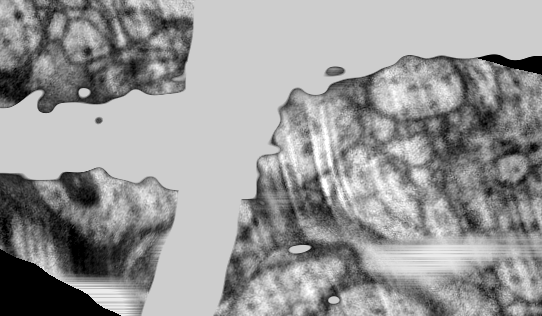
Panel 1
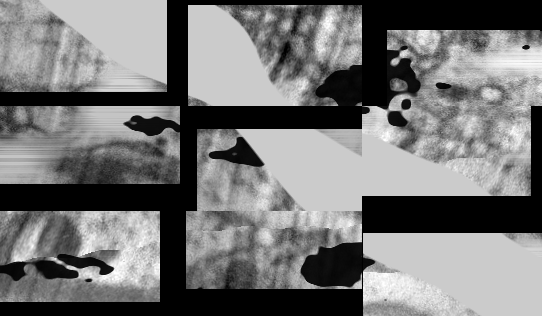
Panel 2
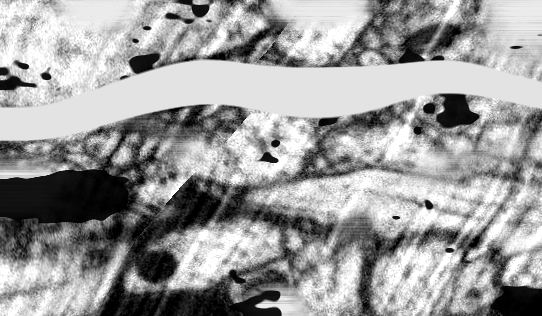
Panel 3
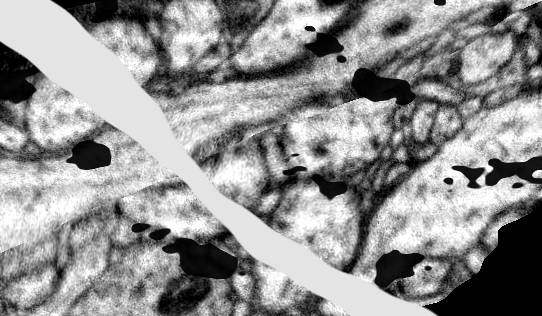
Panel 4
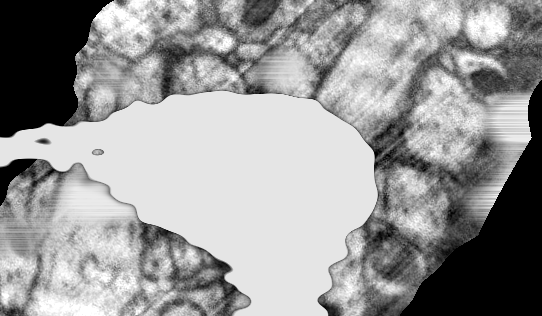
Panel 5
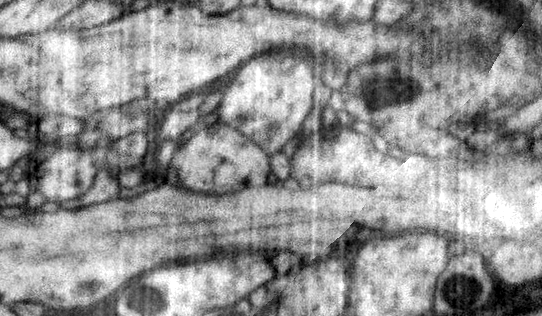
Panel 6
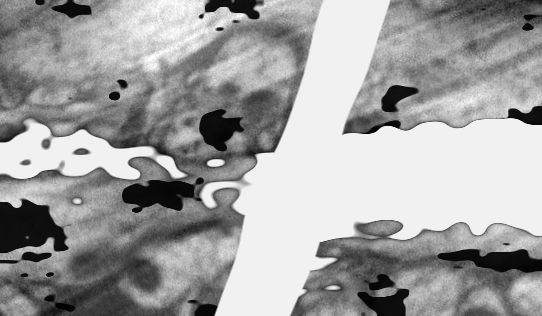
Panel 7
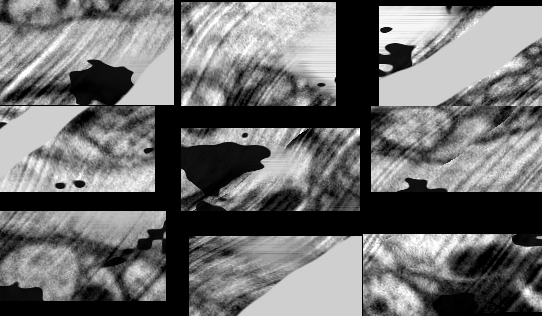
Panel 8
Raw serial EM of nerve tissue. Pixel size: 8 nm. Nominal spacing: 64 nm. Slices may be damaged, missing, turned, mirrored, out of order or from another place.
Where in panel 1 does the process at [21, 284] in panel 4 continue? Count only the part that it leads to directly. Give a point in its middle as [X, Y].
[519, 269]

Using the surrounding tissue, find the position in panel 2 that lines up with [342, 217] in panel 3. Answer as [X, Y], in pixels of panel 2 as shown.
[314, 233]

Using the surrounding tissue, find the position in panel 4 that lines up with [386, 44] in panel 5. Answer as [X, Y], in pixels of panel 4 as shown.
[83, 178]

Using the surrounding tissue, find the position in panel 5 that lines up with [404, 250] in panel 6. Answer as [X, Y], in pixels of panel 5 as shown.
[427, 108]

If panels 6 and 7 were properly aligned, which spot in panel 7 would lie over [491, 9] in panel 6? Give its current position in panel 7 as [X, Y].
[534, 1]

